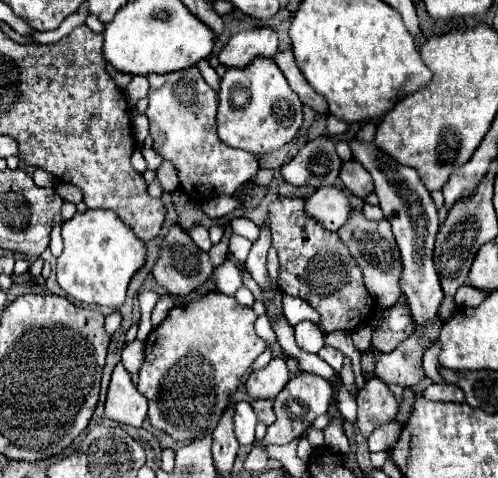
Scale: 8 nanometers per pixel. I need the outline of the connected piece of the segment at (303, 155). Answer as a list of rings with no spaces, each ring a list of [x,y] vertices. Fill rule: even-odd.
[[[318,136],[316,140],[306,142],[306,146],[302,146],[300,152],[280,168],[280,174],[294,186],[310,184],[320,188],[338,180],[340,166],[342,160],[336,154],[334,142],[328,136]]]

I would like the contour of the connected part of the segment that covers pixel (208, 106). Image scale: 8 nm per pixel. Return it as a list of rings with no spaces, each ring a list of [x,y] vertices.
[[[196,66],[170,72],[170,74],[150,74],[150,106],[146,116],[150,118],[150,136],[154,138],[154,148],[170,160],[180,178],[180,186],[194,198],[204,200],[212,192],[234,194],[238,186],[248,182],[258,172],[256,156],[246,150],[234,150],[226,146],[216,134],[216,92],[204,82]]]

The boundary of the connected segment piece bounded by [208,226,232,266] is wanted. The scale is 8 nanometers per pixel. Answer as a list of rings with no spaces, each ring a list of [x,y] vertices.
[[[226,226],[226,232],[224,232],[222,242],[220,242],[220,244],[214,244],[214,246],[210,248],[208,256],[210,256],[210,260],[212,260],[214,266],[220,266],[220,264],[226,260],[226,252],[228,252],[228,240],[230,240],[230,236],[232,236],[232,230],[230,230],[230,226]]]

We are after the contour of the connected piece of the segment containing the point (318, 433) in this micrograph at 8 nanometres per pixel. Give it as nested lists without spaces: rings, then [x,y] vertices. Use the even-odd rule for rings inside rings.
[[[308,426],[308,430],[306,430],[306,440],[310,442],[312,448],[324,446],[324,434],[322,434],[322,430],[318,430],[318,428],[314,428],[314,426]]]

